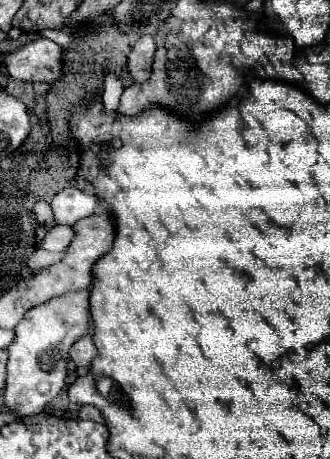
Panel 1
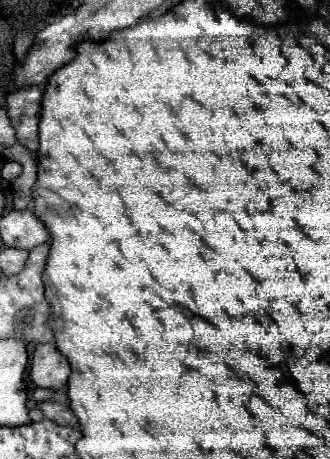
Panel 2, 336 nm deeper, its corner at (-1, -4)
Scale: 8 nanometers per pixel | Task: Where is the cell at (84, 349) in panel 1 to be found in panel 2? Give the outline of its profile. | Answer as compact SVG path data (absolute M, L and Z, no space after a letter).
M54 343L36 345L28 381L42 389L64 389L70 375L68 361L56 351Z

